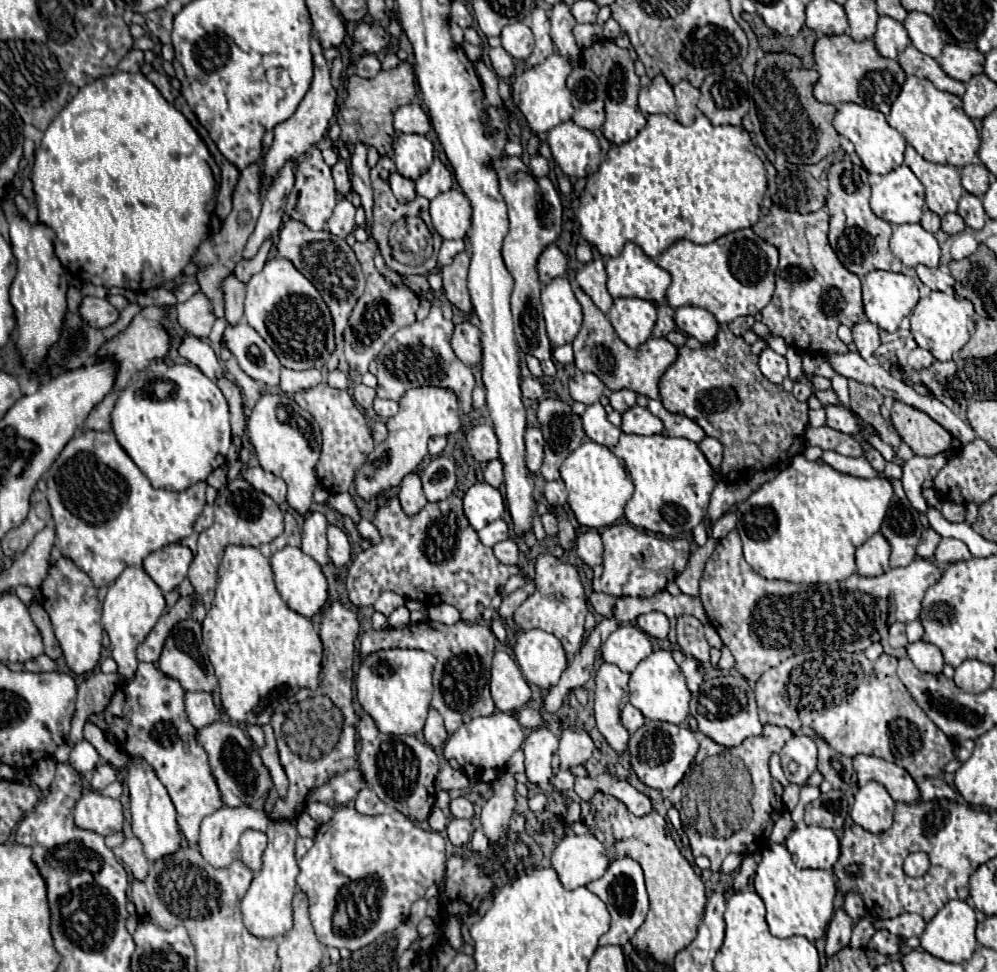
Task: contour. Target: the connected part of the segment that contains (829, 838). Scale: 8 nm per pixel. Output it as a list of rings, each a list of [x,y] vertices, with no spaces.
[[[798,825],[792,835],[786,839],[786,849],[792,855],[792,861],[798,869],[826,869],[830,871],[834,867],[834,863],[840,857],[840,843],[834,831],[818,827],[818,825]]]

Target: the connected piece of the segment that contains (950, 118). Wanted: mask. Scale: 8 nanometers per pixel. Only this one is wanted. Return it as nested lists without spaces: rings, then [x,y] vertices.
[[[908,77],[900,95],[892,103],[888,123],[898,129],[904,139],[930,163],[964,167],[972,163],[978,149],[980,137],[972,119],[962,111],[962,99],[936,89],[928,79]]]

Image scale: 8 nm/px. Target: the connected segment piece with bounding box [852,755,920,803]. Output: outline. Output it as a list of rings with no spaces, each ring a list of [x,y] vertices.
[[[854,755],[852,765],[858,775],[858,785],[878,781],[890,791],[894,801],[916,803],[920,799],[918,787],[906,769],[872,755]]]

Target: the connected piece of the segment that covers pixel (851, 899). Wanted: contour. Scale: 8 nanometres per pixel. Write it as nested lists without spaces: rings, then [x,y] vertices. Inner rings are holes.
[[[848,891],[848,893],[846,893],[846,897],[844,897],[844,907],[846,907],[846,913],[852,917],[854,923],[866,913],[864,901],[862,901],[862,897],[860,897],[856,891]]]

